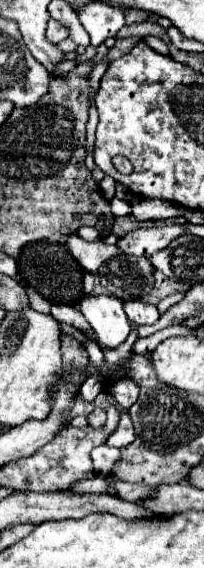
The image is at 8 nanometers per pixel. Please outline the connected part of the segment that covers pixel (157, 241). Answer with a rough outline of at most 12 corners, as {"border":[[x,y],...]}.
{"border":[[142,226],[120,238],[118,246],[136,256],[152,256],[184,226]]}

